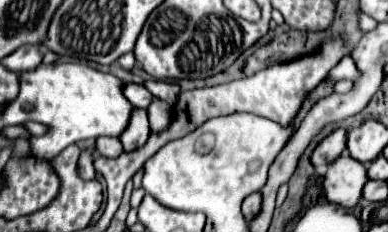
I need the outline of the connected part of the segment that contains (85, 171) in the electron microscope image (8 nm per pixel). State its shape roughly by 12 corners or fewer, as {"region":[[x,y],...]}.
{"region":[[83,149],[79,157],[79,175],[95,179],[93,149]]}

